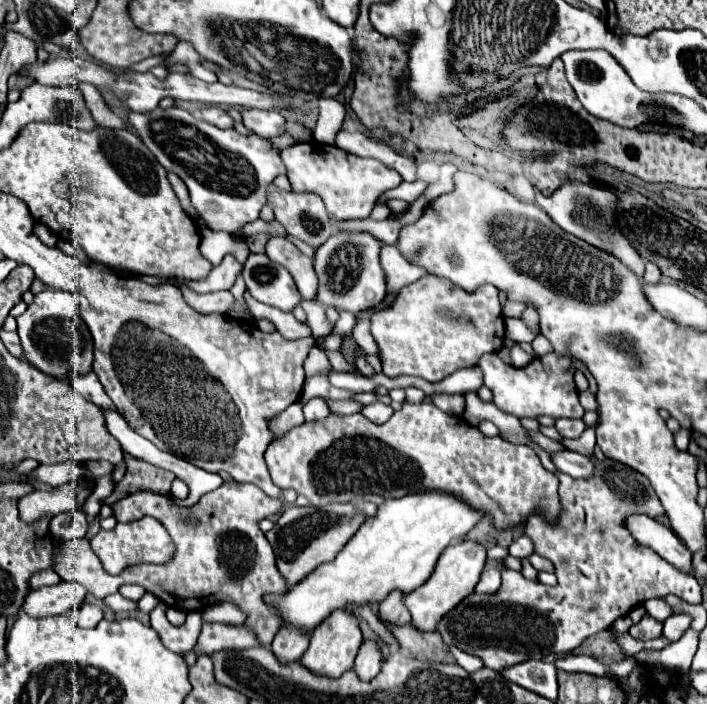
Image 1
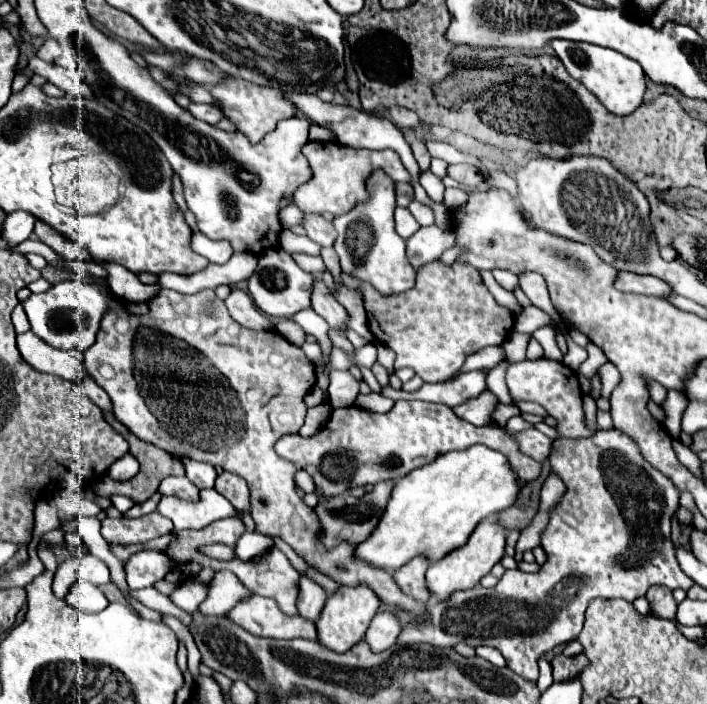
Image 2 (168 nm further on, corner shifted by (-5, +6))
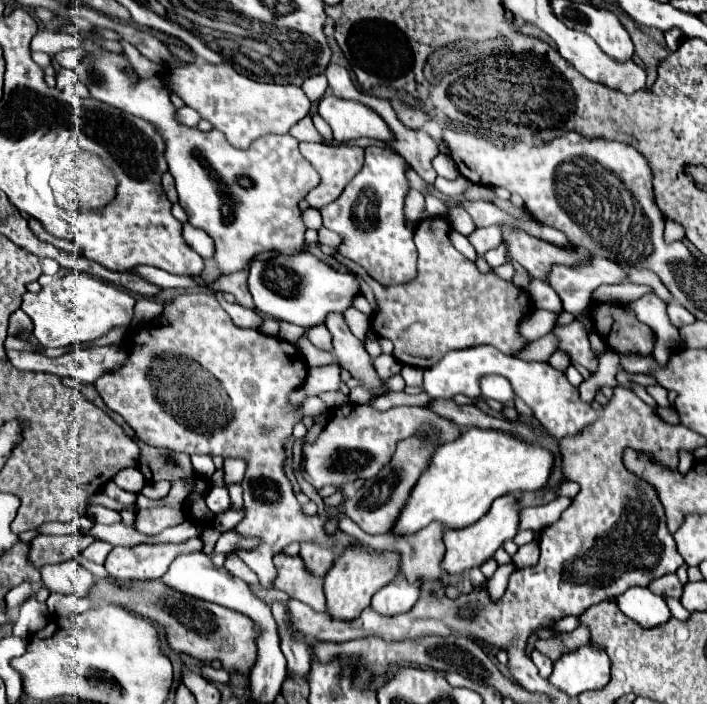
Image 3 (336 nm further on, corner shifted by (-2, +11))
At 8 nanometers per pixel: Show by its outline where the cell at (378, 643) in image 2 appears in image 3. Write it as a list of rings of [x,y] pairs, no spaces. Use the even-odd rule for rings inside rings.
[[[405,580],[391,582],[385,588],[381,588],[379,594],[373,596],[371,608],[381,616],[405,614],[419,598],[419,588],[421,584],[407,584]]]

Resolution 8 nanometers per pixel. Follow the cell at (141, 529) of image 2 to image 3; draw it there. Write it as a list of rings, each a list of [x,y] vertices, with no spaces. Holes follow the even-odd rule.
[[[153,508],[153,510],[139,510],[133,528],[141,534],[149,534],[155,536],[159,532],[163,532],[169,526],[181,524],[185,520],[183,510],[175,510],[175,508]]]

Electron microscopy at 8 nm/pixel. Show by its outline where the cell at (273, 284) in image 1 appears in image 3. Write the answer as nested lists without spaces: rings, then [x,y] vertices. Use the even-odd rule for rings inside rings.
[[[299,254],[299,256],[271,256],[267,260],[255,260],[249,272],[249,292],[253,296],[255,308],[277,316],[279,320],[297,324],[301,328],[311,328],[315,324],[325,322],[327,312],[345,312],[351,306],[351,298],[359,292],[359,284],[351,274],[341,274],[329,268],[325,262],[317,260],[313,254]]]

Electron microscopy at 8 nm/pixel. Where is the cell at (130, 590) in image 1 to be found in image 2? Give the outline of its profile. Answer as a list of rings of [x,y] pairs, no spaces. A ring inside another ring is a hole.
[[[144,549],[134,553],[126,563],[124,563],[124,571],[126,571],[126,581],[130,589],[144,589],[144,587],[152,587],[156,581],[164,579],[164,575],[178,565],[176,561],[172,561],[166,553],[162,551],[152,551],[152,549]]]

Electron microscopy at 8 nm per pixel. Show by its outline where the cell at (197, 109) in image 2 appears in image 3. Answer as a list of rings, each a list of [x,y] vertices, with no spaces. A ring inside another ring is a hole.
[[[183,106],[181,110],[177,110],[177,116],[179,116],[179,122],[181,124],[187,124],[187,126],[197,126],[201,116],[197,110],[193,110],[191,106]]]

